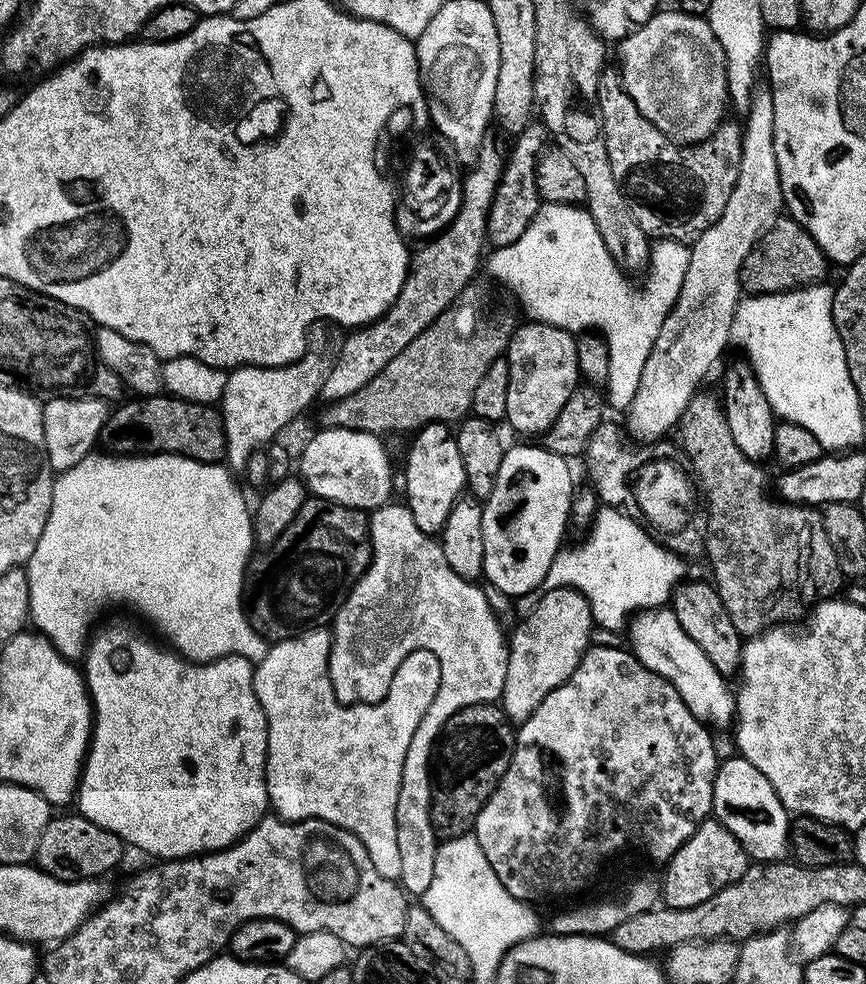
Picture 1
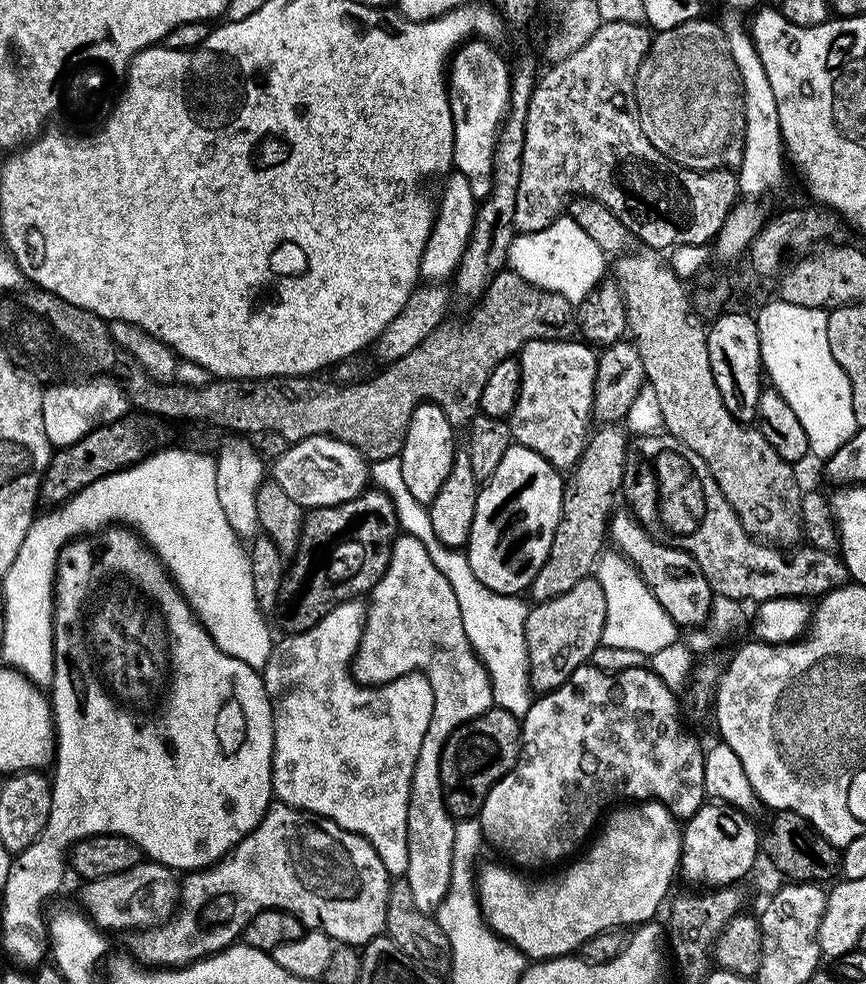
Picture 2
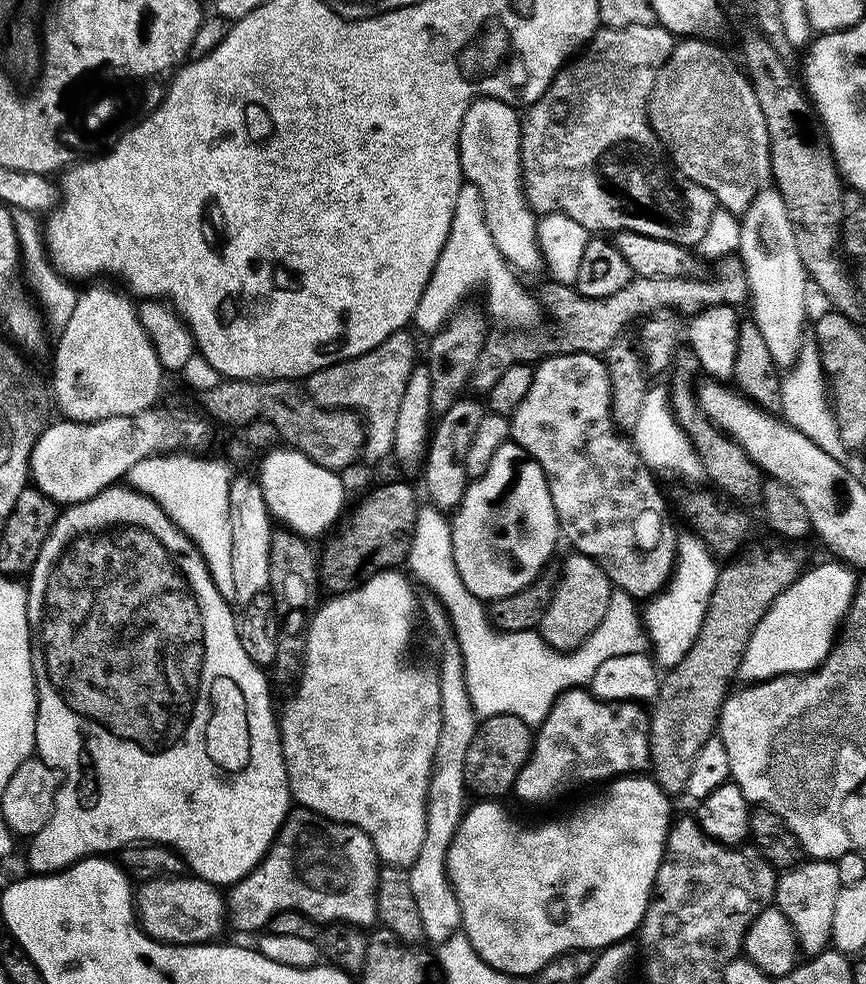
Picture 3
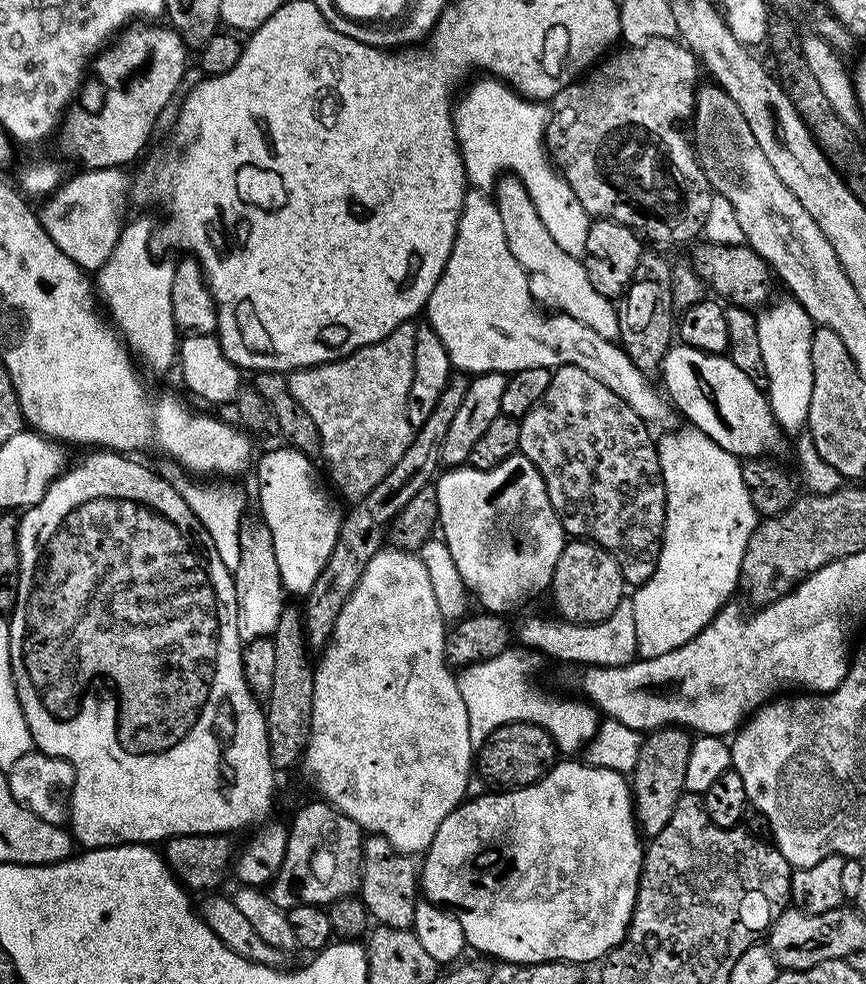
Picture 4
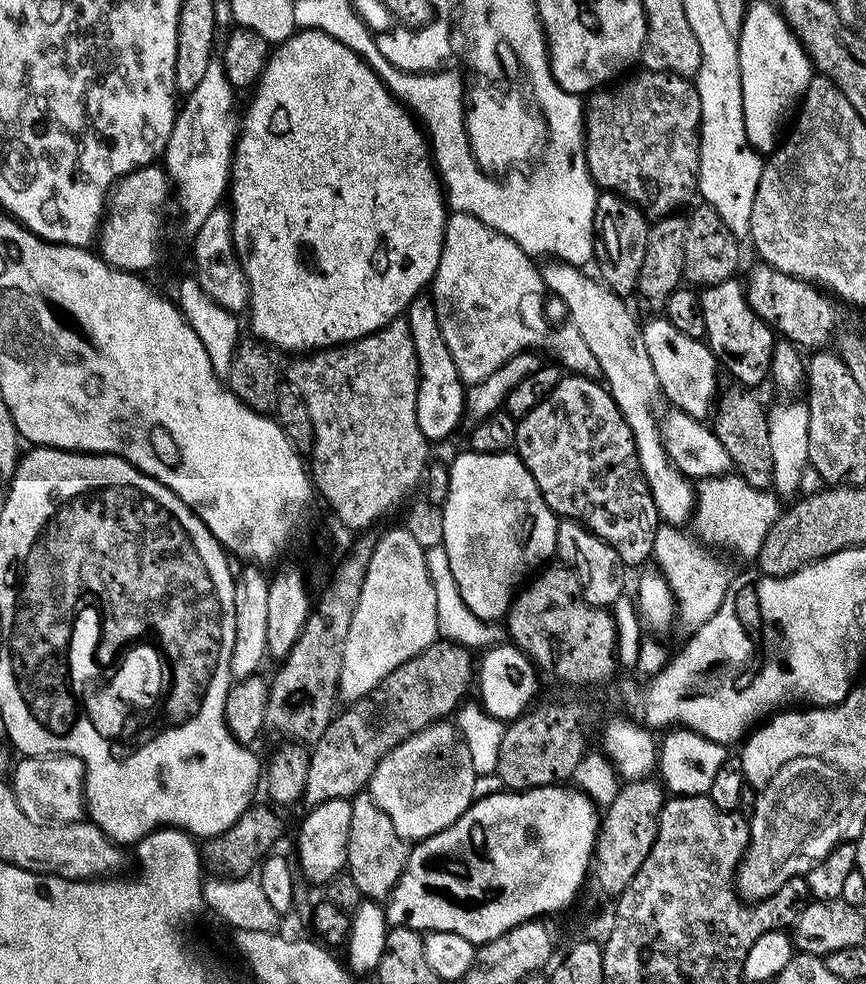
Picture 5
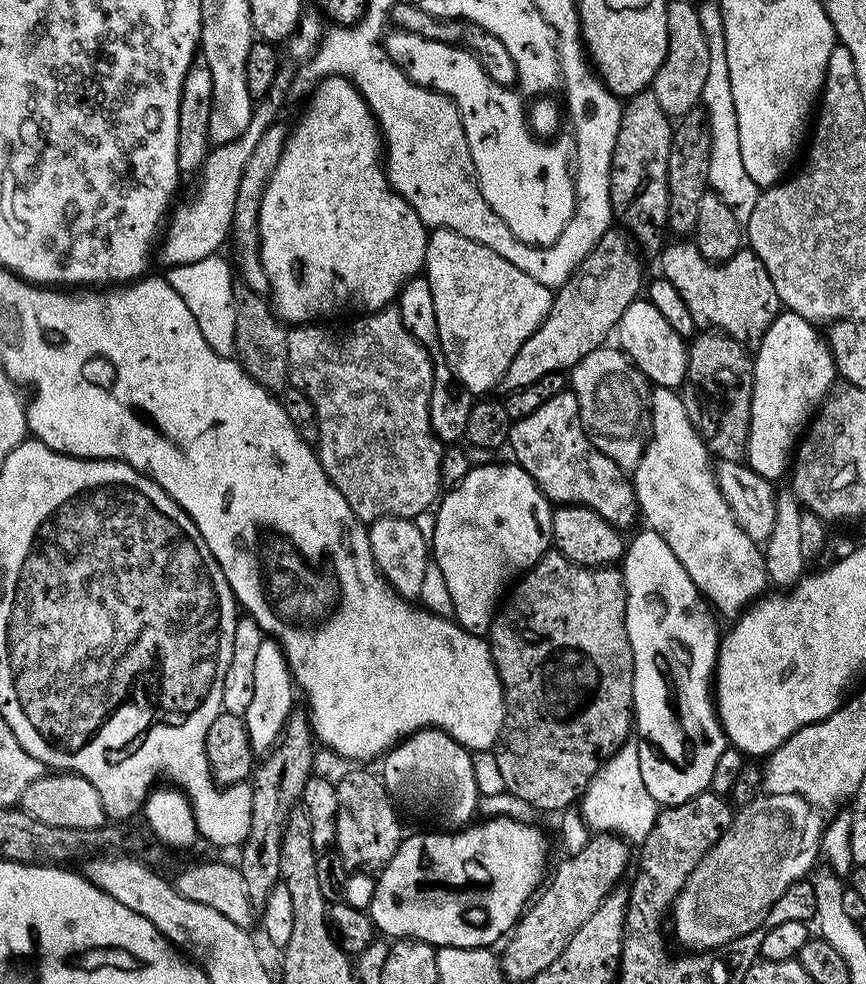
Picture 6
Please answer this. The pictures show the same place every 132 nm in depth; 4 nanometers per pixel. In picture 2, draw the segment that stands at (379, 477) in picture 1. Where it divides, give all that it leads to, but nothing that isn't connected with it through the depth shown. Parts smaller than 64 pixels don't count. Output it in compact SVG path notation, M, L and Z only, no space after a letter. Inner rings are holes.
M315 436L289 443L282 458L271 461L270 476L305 510L334 506L353 500L370 484L370 464L354 446L329 436Z

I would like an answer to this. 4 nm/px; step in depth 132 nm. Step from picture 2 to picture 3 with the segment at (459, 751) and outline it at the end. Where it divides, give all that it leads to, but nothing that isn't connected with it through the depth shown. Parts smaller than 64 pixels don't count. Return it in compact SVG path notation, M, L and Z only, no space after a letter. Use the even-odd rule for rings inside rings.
M510 714L485 716L479 721L474 738L466 750L464 783L476 798L504 798L516 787L516 779L532 753L533 725Z

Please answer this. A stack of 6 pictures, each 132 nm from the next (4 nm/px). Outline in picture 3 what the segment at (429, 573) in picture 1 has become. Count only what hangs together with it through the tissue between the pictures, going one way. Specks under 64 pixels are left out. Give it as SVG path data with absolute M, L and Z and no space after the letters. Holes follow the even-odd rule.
M432 598L428 605L423 605L422 616L428 619L430 627L436 631L440 644L440 693L442 694L442 734L438 736L438 750L434 754L432 777L428 787L426 802L426 838L422 838L422 850L418 850L418 858L414 858L411 868L407 869L410 890L414 890L414 902L418 902L418 915L422 917L422 930L425 937L433 940L436 946L461 931L460 907L454 894L452 884L448 881L446 858L450 850L450 842L460 825L460 819L466 811L464 796L464 767L466 766L466 750L474 738L478 727L478 717L472 708L472 699L466 686L466 674L462 654L455 636L450 631L448 614L439 599Z

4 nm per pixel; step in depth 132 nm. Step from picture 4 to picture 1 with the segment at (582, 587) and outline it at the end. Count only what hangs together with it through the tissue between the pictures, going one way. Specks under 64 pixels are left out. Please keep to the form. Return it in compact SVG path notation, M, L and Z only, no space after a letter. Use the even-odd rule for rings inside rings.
M574 588L553 589L538 603L537 608L513 632L510 632L506 682L502 682L499 705L509 720L523 722L542 706L542 698L574 674L591 645L594 625L591 603Z

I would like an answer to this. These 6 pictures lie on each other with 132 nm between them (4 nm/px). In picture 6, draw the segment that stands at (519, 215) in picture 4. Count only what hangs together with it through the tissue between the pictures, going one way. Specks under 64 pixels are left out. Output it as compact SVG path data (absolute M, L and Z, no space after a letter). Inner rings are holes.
M653 387L650 392L650 435L647 437L644 453L639 462L636 463L634 471L631 473L632 488L636 492L636 507L642 520L645 520L647 527L662 538L662 542L666 542L666 546L670 546L670 550L674 550L674 558L678 558L678 562L682 562L682 566L686 570L686 574L690 574L690 578L694 582L694 586L699 590L701 596L710 601L711 607L715 609L721 617L729 616L735 618L757 599L765 591L764 584L769 583L768 568L764 565L764 553L761 545L757 541L749 538L742 530L742 526L738 526L738 522L734 518L734 514L730 510L730 506L726 502L726 498L722 494L722 490L716 481L714 471L714 460L708 451L708 447L704 445L704 439L701 438L695 426L690 422L690 418L686 414L686 406L680 400L680 392L671 388Z

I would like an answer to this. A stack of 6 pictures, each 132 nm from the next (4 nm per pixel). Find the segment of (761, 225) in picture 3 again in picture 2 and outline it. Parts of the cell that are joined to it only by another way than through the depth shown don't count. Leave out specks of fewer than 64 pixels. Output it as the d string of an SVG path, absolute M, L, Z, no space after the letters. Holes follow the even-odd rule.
M736 20L723 21L724 37L730 46L730 58L734 58L734 66L738 66L738 74L744 91L744 113L746 114L746 138L742 150L742 162L738 169L738 192L744 198L756 198L767 188L776 188L780 179L784 176L784 164L786 165L786 153L784 151L784 139L780 133L778 122L778 102L774 102L774 90L770 86L770 78L766 78L766 69L762 67L762 58L758 58L758 50L752 41L752 33L744 28Z

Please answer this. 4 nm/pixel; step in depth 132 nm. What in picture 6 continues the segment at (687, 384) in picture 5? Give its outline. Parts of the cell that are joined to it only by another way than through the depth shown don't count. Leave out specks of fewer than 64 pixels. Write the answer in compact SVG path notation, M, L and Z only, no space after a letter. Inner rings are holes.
M637 298L626 306L626 314L622 314L618 325L619 336L618 344L624 355L655 387L676 390L683 385L688 365L688 344L685 337L674 334L670 322L666 322L666 318L654 310L647 298Z

